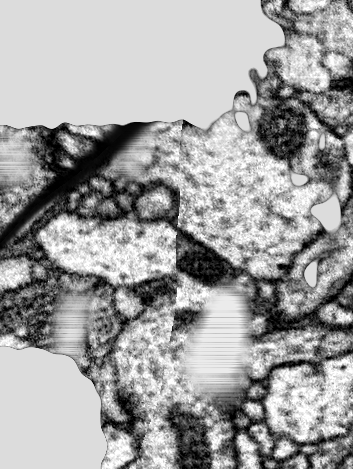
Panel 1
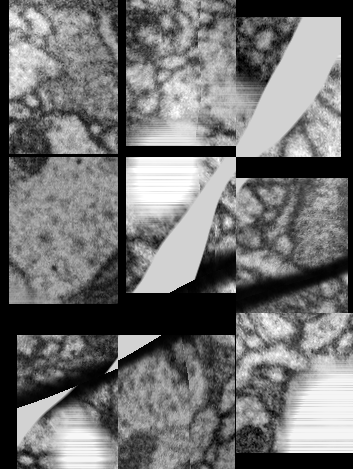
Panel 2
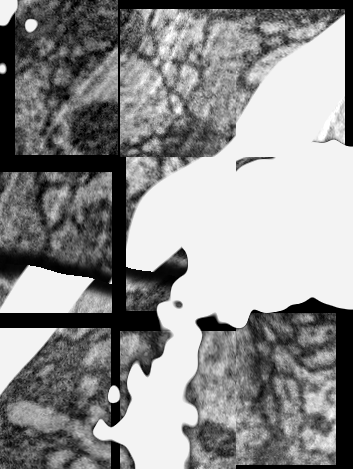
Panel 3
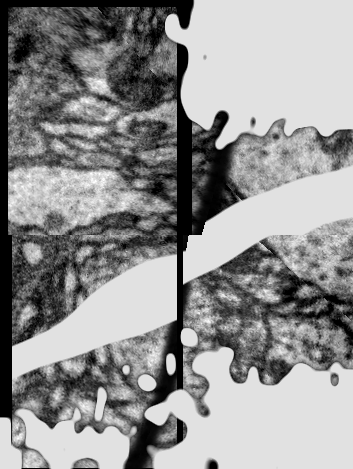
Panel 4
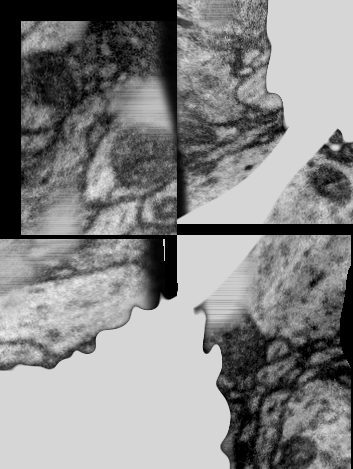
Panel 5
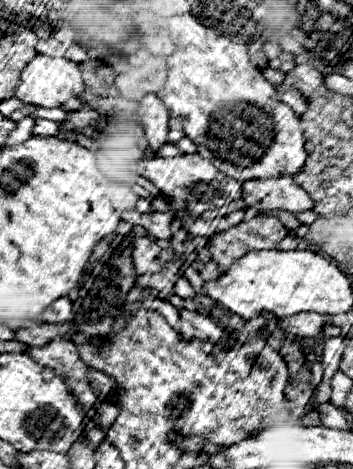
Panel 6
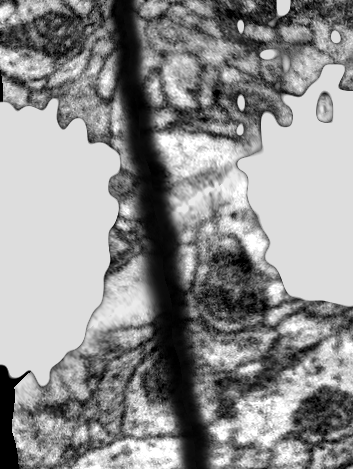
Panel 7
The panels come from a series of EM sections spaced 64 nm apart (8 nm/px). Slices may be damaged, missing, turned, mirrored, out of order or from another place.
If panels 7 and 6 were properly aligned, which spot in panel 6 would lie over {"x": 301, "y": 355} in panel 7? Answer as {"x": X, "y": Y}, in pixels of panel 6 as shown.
{"x": 58, "y": 371}

